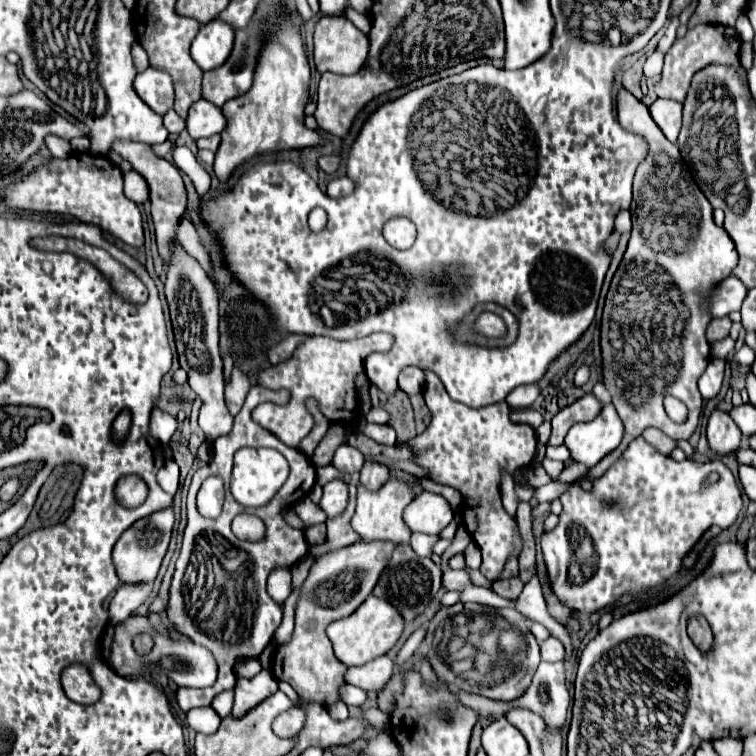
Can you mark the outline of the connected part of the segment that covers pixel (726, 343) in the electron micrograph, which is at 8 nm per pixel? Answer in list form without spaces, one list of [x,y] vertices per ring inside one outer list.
[[[731,336],[717,340],[711,344],[711,356],[713,358],[729,358],[729,354],[733,352],[733,346],[735,346],[735,340]]]

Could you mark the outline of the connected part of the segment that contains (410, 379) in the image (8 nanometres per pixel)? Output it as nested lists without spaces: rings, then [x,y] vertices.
[[[407,366],[399,374],[399,388],[405,390],[409,396],[423,390],[423,370],[417,366]]]

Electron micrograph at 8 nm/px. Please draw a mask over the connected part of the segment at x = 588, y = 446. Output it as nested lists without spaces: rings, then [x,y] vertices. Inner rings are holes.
[[[607,404],[595,420],[573,424],[565,436],[565,446],[575,462],[583,462],[593,468],[621,444],[623,432],[625,426],[617,416],[617,410],[613,404]]]

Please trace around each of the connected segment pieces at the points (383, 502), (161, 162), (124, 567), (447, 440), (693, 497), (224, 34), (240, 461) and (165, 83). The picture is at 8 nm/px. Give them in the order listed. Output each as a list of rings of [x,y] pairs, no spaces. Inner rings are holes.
[[[393,476],[379,490],[369,490],[363,484],[357,484],[357,490],[359,490],[357,492],[357,510],[355,510],[353,518],[351,518],[351,526],[361,536],[361,540],[365,540],[365,542],[371,542],[371,540],[391,540],[395,544],[409,542],[411,530],[403,522],[403,510],[417,496],[413,492],[411,482],[407,478]]]
[[[117,142],[117,144],[113,144],[111,150],[121,154],[131,164],[131,168],[147,180],[149,192],[151,192],[151,216],[153,216],[153,224],[155,224],[159,256],[165,264],[171,264],[173,246],[177,242],[177,228],[179,228],[179,222],[187,210],[187,190],[185,190],[185,184],[181,178],[181,170],[175,164],[167,162],[165,158],[159,158],[149,144]]]
[[[169,506],[169,508],[163,508],[163,510],[147,516],[145,520],[135,522],[129,530],[125,530],[121,534],[121,538],[117,540],[117,544],[113,548],[113,562],[117,566],[121,582],[141,582],[141,580],[153,582],[157,578],[163,556],[165,556],[169,540],[171,540],[173,526],[175,526],[175,512],[173,512],[173,506]]]
[[[425,370],[423,396],[431,410],[431,424],[421,436],[409,440],[409,444],[417,450],[417,464],[431,472],[431,480],[453,486],[463,494],[465,528],[483,554],[481,574],[493,582],[503,570],[513,548],[521,550],[521,538],[515,532],[515,520],[505,512],[501,504],[501,470],[495,468],[513,472],[515,468],[529,466],[537,446],[535,430],[531,426],[511,422],[511,408],[507,402],[497,402],[479,410],[455,402],[447,394],[439,376],[431,370]]]
[[[643,436],[633,440],[627,452],[601,476],[593,480],[593,490],[583,492],[579,484],[571,482],[569,490],[561,494],[563,512],[559,514],[559,524],[541,536],[543,558],[551,582],[553,594],[563,606],[575,614],[591,616],[599,610],[613,606],[623,594],[641,594],[651,586],[659,586],[665,580],[673,578],[683,568],[683,558],[699,542],[699,538],[711,528],[729,528],[735,524],[741,508],[741,488],[723,462],[695,462],[683,460],[677,462],[671,456],[657,452]],[[717,472],[721,478],[713,484],[707,484],[707,476]],[[615,498],[613,508],[603,508],[603,502]],[[573,566],[579,566],[583,582],[575,582],[571,576]]]
[[[221,18],[207,22],[191,44],[193,60],[205,72],[221,66],[233,48],[233,36],[235,36],[235,30]]]
[[[241,448],[235,452],[235,466],[231,476],[231,494],[243,506],[263,506],[283,486],[289,476],[287,460],[271,448]]]
[[[149,66],[147,70],[139,72],[135,78],[135,90],[139,98],[161,116],[173,108],[173,100],[175,100],[173,80],[165,70]]]

